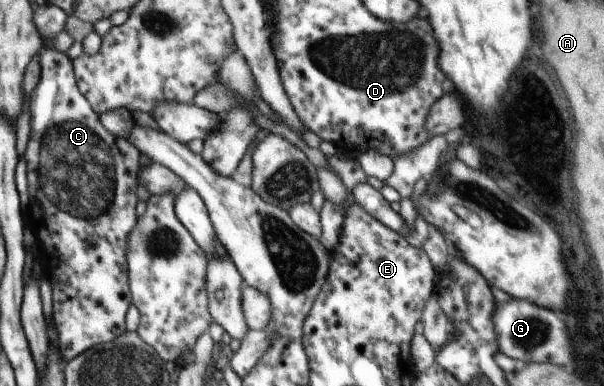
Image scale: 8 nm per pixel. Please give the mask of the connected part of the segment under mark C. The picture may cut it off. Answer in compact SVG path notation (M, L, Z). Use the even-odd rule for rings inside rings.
M45 48L38 56L42 72L39 85L27 97L30 133L23 152L28 161L28 215L39 224L32 231L36 244L33 248L38 251L35 266L41 268L42 275L46 276L50 284L51 324L56 329L58 353L63 362L66 362L93 346L113 341L124 333L124 313L130 305L130 291L126 279L126 237L136 223L134 193L140 157L136 147L116 137L102 124L98 112L79 93L74 67L65 53Z

